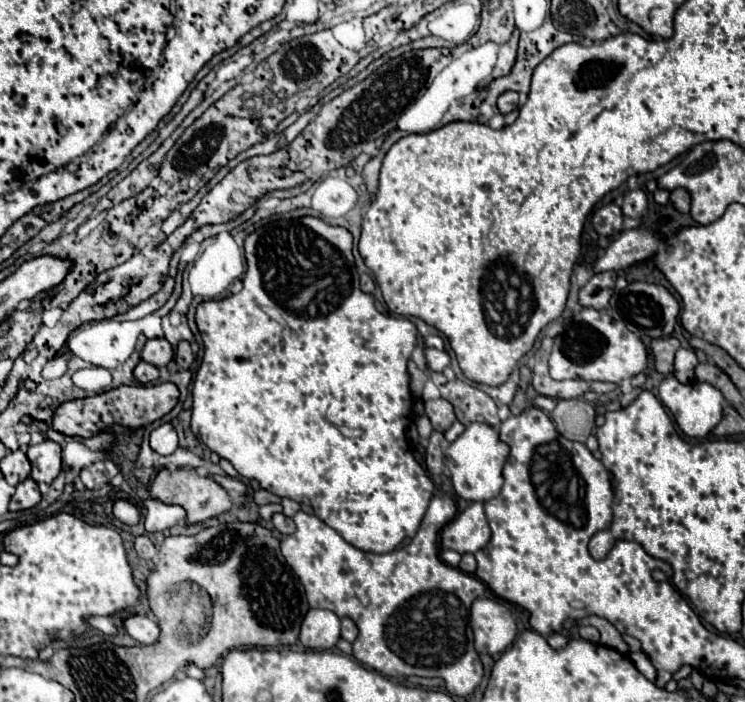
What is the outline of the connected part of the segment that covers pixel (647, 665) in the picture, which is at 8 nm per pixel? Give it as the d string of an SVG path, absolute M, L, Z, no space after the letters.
M631 652L630 659L633 661L634 665L649 679L654 682L657 677L656 669L652 665L649 658L643 652Z

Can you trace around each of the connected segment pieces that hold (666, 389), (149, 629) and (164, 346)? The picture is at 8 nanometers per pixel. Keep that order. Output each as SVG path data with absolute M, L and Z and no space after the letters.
M667 375L659 387L659 395L665 407L673 413L679 429L687 437L705 437L719 421L721 421L721 411L723 411L723 395L719 389L715 389L709 383L679 383L673 375Z
M129 613L123 617L123 627L127 635L131 635L139 643L155 643L159 637L159 627L155 621L151 621L147 615Z
M149 339L141 351L141 359L155 367L165 367L173 359L173 347L167 339Z

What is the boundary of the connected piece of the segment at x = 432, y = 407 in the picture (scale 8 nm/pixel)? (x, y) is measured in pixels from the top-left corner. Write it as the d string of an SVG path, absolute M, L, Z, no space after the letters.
M435 399L435 401L425 401L425 415L431 419L431 425L435 431L445 433L451 423L455 421L455 411L453 405L445 399Z

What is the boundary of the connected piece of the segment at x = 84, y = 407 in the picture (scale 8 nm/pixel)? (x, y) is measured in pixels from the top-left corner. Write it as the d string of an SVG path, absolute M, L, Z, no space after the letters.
M159 383L151 387L121 385L101 395L75 399L59 405L59 409L53 415L53 429L63 435L79 435L79 437L93 437L103 427L111 427L111 425L129 425L135 429L161 419L165 413L169 413L175 407L177 399L179 399L179 389L173 383Z

